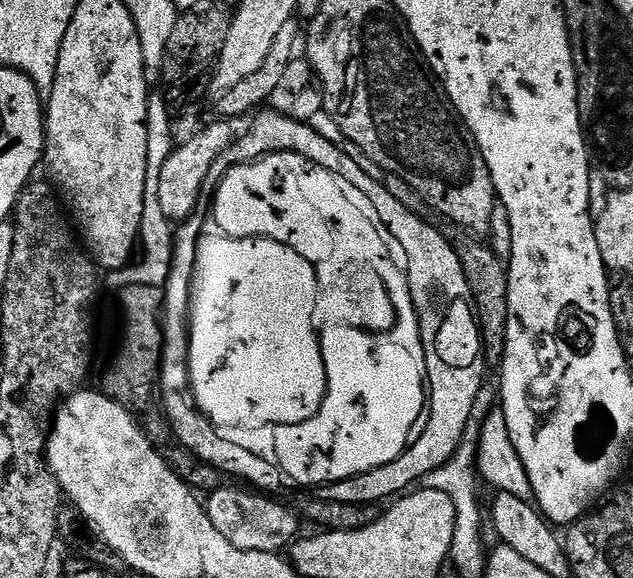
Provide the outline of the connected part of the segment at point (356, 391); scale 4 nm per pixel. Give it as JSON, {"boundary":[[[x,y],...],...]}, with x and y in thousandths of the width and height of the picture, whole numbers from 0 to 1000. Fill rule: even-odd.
{"boundary":[[[532,344],[532,351],[526,351],[526,358],[469,358],[469,365],[457,365],[457,379],[463,379],[463,386],[457,386],[457,407],[463,407],[463,420],[469,420],[469,427],[461,427],[463,420],[453,422],[453,427],[460,429],[463,438],[472,438],[472,448],[488,452],[491,471],[494,471],[494,486],[498,486],[498,500],[504,500],[504,510],[507,510],[504,531],[491,548],[491,571],[494,571],[496,592],[501,593],[502,612],[507,614],[509,647],[517,652],[517,682],[502,715],[494,723],[482,728],[482,739],[469,739],[469,794],[463,794],[463,787],[450,787],[442,796],[445,811],[463,817],[463,824],[476,834],[477,844],[499,846],[506,834],[529,832],[534,836],[543,829],[572,822],[586,811],[624,798],[637,785],[654,758],[656,744],[667,730],[668,720],[673,716],[681,682],[673,654],[675,595],[665,587],[664,555],[649,514],[649,500],[641,500],[640,490],[635,488],[633,472],[627,469],[618,469],[618,472],[629,472],[627,490],[633,490],[633,497],[630,493],[627,497],[602,493],[599,483],[605,483],[605,479],[592,476],[586,448],[602,448],[602,445],[611,448],[608,427],[602,426],[600,415],[596,415],[596,407],[591,407],[585,386],[578,384],[578,379],[570,379],[570,372],[564,372],[564,365],[558,365],[558,358],[545,358],[545,344]],[[605,500],[630,500],[633,503],[630,517],[633,517],[633,524],[640,521],[640,528],[630,528],[633,538],[618,538],[618,531],[627,531],[627,528],[615,528],[611,510],[608,510]]]}

